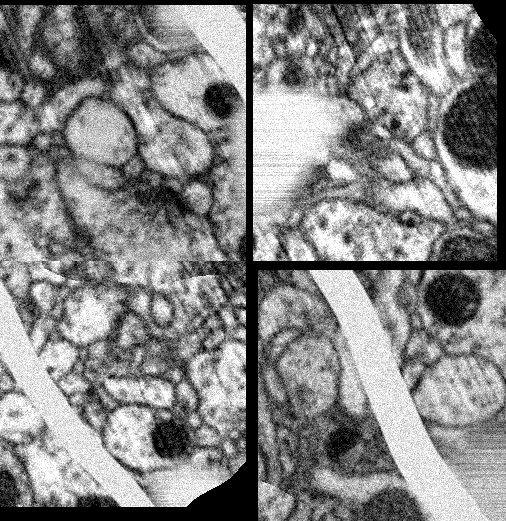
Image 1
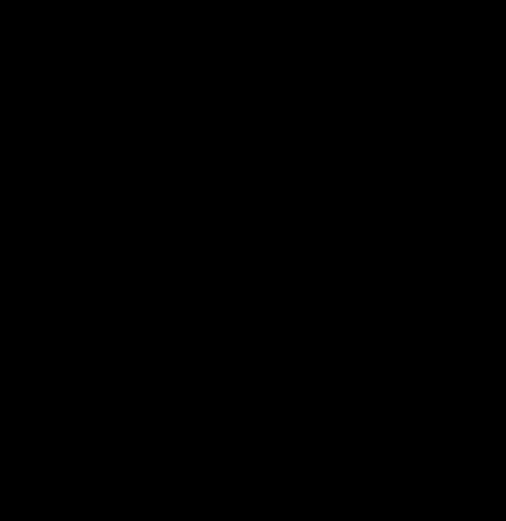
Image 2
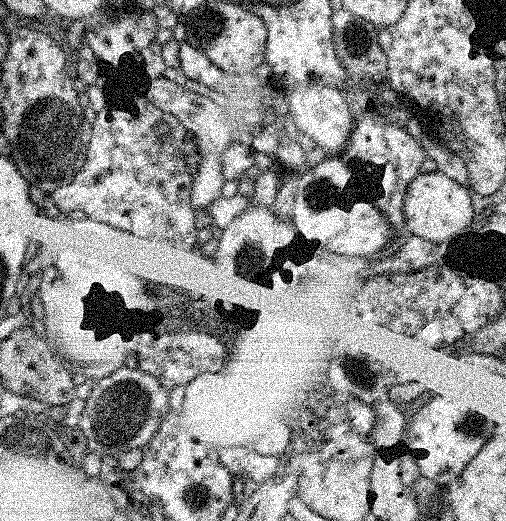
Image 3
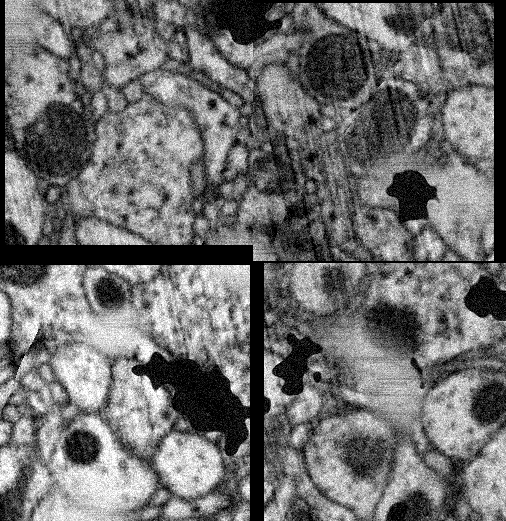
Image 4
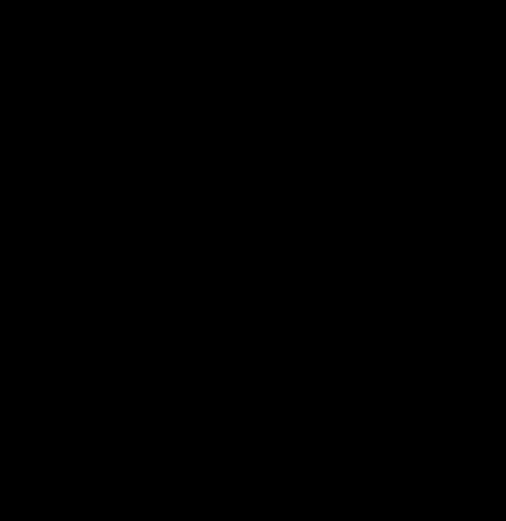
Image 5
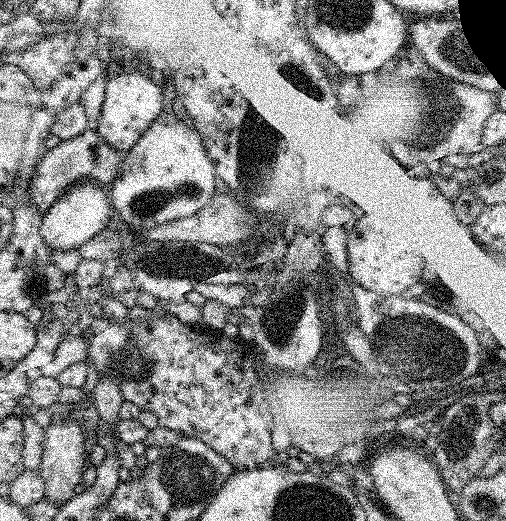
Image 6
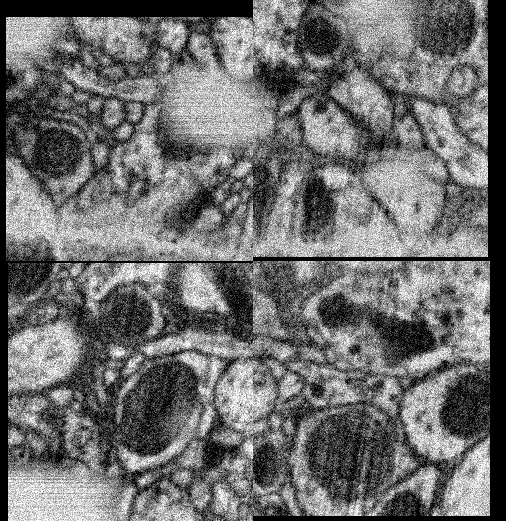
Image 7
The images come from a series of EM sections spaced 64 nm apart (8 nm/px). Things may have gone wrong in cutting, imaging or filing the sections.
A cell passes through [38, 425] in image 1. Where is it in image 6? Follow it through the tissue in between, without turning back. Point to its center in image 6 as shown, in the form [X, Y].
[81, 212]

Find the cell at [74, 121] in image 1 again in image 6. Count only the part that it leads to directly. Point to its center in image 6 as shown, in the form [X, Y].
[132, 100]

